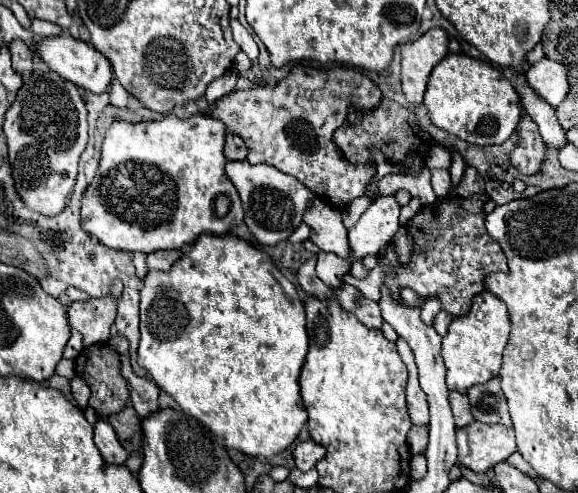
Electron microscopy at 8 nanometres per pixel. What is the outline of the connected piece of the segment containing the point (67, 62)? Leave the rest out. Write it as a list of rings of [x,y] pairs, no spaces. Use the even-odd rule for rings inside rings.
[[[62,34],[62,36],[52,36],[52,38],[44,38],[40,44],[38,44],[38,56],[44,64],[48,64],[54,72],[58,72],[62,78],[70,80],[72,84],[76,86],[82,86],[86,88],[88,92],[94,92],[94,94],[102,94],[102,92],[108,92],[110,88],[110,82],[112,82],[112,64],[110,60],[98,52],[92,44],[88,42],[82,42],[82,40],[76,40],[72,38],[70,34]]]

